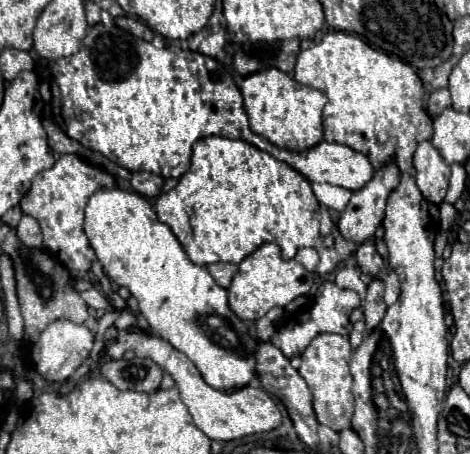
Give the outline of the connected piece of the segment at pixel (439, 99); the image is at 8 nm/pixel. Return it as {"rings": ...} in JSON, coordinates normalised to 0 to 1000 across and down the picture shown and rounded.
{"rings":[[[928,196],[923,205],[915,205],[911,214],[911,244],[915,253],[936,253],[936,244],[945,244],[957,231],[957,205],[953,196]]]}

